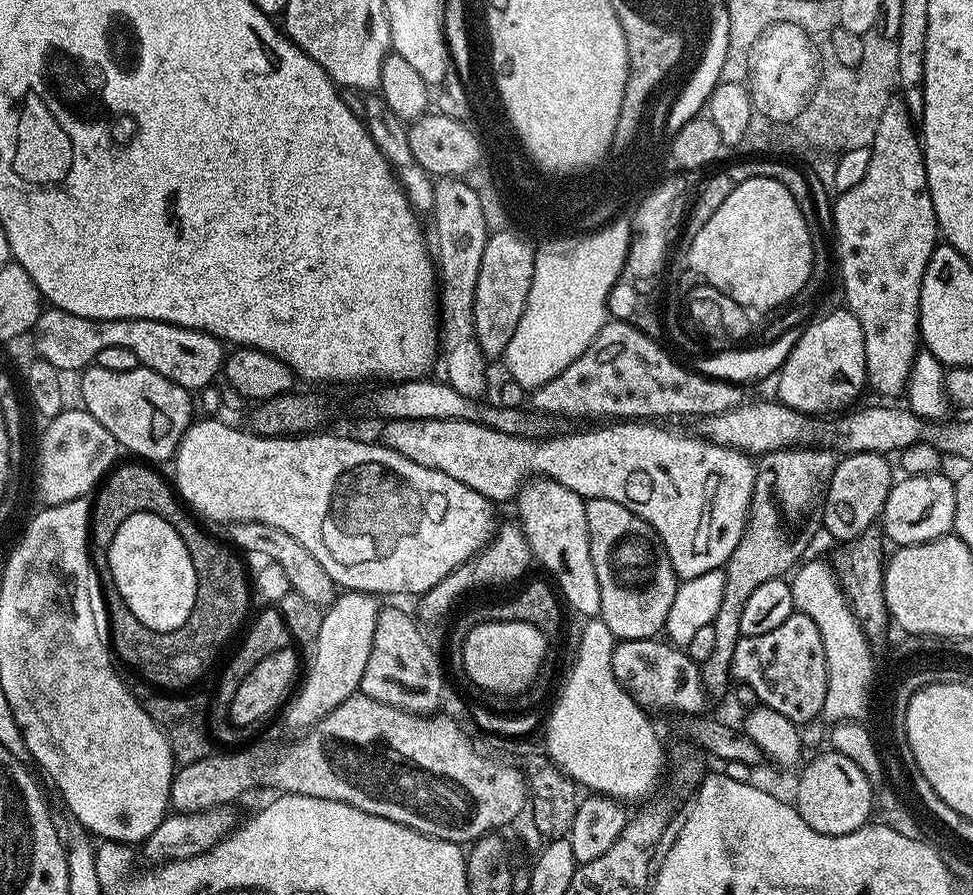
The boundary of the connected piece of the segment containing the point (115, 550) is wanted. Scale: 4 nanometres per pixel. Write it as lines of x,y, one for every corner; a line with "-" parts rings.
139,512
130,514
122,526
118,526
118,534
114,534
114,542
108,547
108,565
114,586
118,586
118,594
134,615
138,617
141,626
151,632
173,632
178,630
190,618
196,601
196,564
190,558
186,542
158,514

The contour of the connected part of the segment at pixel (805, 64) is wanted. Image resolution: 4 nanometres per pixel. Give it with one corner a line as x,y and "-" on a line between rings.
773,22
764,33
753,44
752,52
749,54
749,74
746,87
752,94
752,106
761,117
768,121
776,116
776,124
779,121
788,121
789,117
797,116
801,109
806,108
808,92
811,84
816,81
816,71
812,69
812,61
809,56
806,42
802,40
802,33
797,25
789,22

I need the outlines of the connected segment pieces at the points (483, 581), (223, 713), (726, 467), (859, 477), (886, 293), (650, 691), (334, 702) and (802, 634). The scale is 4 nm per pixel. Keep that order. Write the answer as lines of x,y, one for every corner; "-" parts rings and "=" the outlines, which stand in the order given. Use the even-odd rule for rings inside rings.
501,523
494,533
494,538
488,541
488,545
482,551
476,552
466,562
462,562
462,566
450,570
450,574
446,574
446,578
442,578
438,586
423,592
419,597
419,619
436,620
439,616
446,615
467,592
476,592
479,588
496,588
499,584
512,584
519,576
527,574
531,564
533,566
534,557
520,524
=
264,606
259,610
261,612
256,617
254,617
255,615
251,617
251,620
253,619
252,625
250,625
251,620
247,625
247,628
249,627
248,633
245,634
240,649
229,658
228,665
225,666
224,673
220,676
220,685
216,688
216,697
211,697
210,700
208,731
213,741
220,746
236,746
241,743
241,741
239,742
241,733
228,719
228,707
242,682
242,678
246,678
246,674
250,674
250,670
254,670
254,666
258,666
258,662
262,662
262,658
266,658
270,654
274,654
292,644
292,636
288,633
288,627
282,618
279,607
=
389,420
383,425
385,428
382,442
390,450
410,458
410,462
418,462
418,466
426,466
430,470
450,474
450,478
458,478
458,482
462,482
462,486
470,486
470,490
478,490
478,494
482,494
493,502
499,502
499,500
515,501
517,492
526,483
537,477
544,477
561,483
562,486
566,486
567,490
572,490
575,494
582,496
585,501
609,500
610,502
618,502
622,506
626,506
626,510
630,510
635,516
642,518
651,526
659,547
668,556
670,566
676,571
680,580
698,578
698,574
706,574
715,568
723,569
724,565
728,563
730,554
734,552
734,546
738,546
748,521
748,507
752,504
752,491
756,481
756,464
753,457
747,452
739,452
736,448
728,448
725,444
716,444
699,434
691,436
690,433
679,432
676,428
663,428
663,423
660,422
624,420
623,422
604,422
601,424
604,424
601,428
588,428
585,432
568,432
565,436
550,437
551,435
549,435
547,438
533,438
502,434
485,424
462,422
461,420
=
876,452
849,453
841,457
831,476
830,486
824,496
821,508
820,524
833,541
847,542
855,540
867,531
872,522
881,517
886,498
894,483
894,475
885,455
=
888,103
878,120
878,134
874,134
871,149
870,166
862,182
835,197
832,220
836,223
836,252
840,255
840,280
844,283
843,303
858,318
864,335
867,387
880,396
896,396
908,387
910,370
921,343
920,291
926,266
938,243
938,225
928,189
922,140
903,103
=
660,638
622,640
612,651
612,669
618,682
645,710
669,708
679,714
700,714
705,711
706,689
702,683
700,664
693,661
683,647
673,646
=
341,591
322,618
322,631
318,633
318,646
310,653
302,683
294,695
283,705
284,724
292,734
300,734
312,728
330,714
346,698
360,692
363,670
370,657
370,646
374,644
374,626
378,622
382,604
371,592
=
793,612
790,618
786,618
782,622
781,626
778,626
775,630
770,630
767,634
762,635
750,635
750,636
741,636
738,644
734,648
734,658
732,659
732,675
731,677
739,684
751,687
752,690
756,693
759,703
766,708
776,710
778,714
785,715
786,718
798,726
803,726
808,722
815,721
822,713
825,706
826,700
826,658
825,651
822,647
822,636
818,631
818,626
815,625
814,620
810,618
809,615
804,613

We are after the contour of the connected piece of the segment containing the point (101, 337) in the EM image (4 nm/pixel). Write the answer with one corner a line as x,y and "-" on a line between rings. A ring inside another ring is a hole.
45,307
30,333
36,339
39,359
50,362
61,374
79,373
95,365
98,354
106,346
122,346
134,354
137,365
170,378
178,386
189,390
204,388
215,376
221,375
226,359
225,345
217,336
198,330
167,324
161,320
95,320
70,314
61,308

